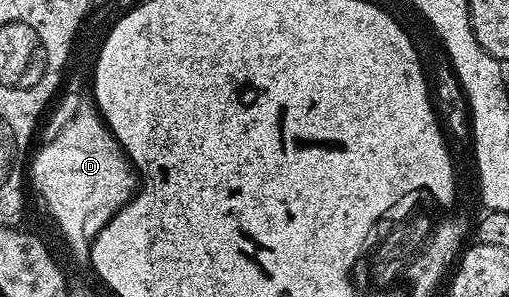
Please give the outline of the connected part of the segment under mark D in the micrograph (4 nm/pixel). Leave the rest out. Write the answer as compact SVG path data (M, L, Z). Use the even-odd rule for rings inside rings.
M79 112L75 124L55 139L47 152L34 153L29 164L29 180L35 183L49 215L55 219L61 235L67 239L75 256L90 257L91 243L106 224L129 203L137 191L137 173L102 116L96 112Z

